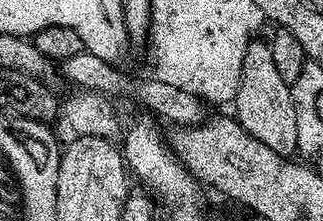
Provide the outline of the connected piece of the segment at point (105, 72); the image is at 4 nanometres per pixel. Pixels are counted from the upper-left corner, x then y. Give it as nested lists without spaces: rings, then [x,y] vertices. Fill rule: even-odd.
[[[85,49],[82,53],[74,53],[74,57],[63,60],[59,67],[61,73],[77,86],[75,88],[97,91],[98,94],[109,97],[129,95],[132,99],[140,99],[141,103],[146,106],[144,108],[153,116],[163,120],[165,124],[168,122],[179,127],[193,127],[195,123],[203,123],[206,118],[206,112],[204,112],[206,104],[200,96],[186,93],[186,89],[177,89],[174,85],[166,85],[166,81],[155,77],[149,77],[145,83],[140,79],[131,79],[126,72],[120,71],[124,69],[119,66],[102,61],[102,57],[94,57],[90,49]]]

